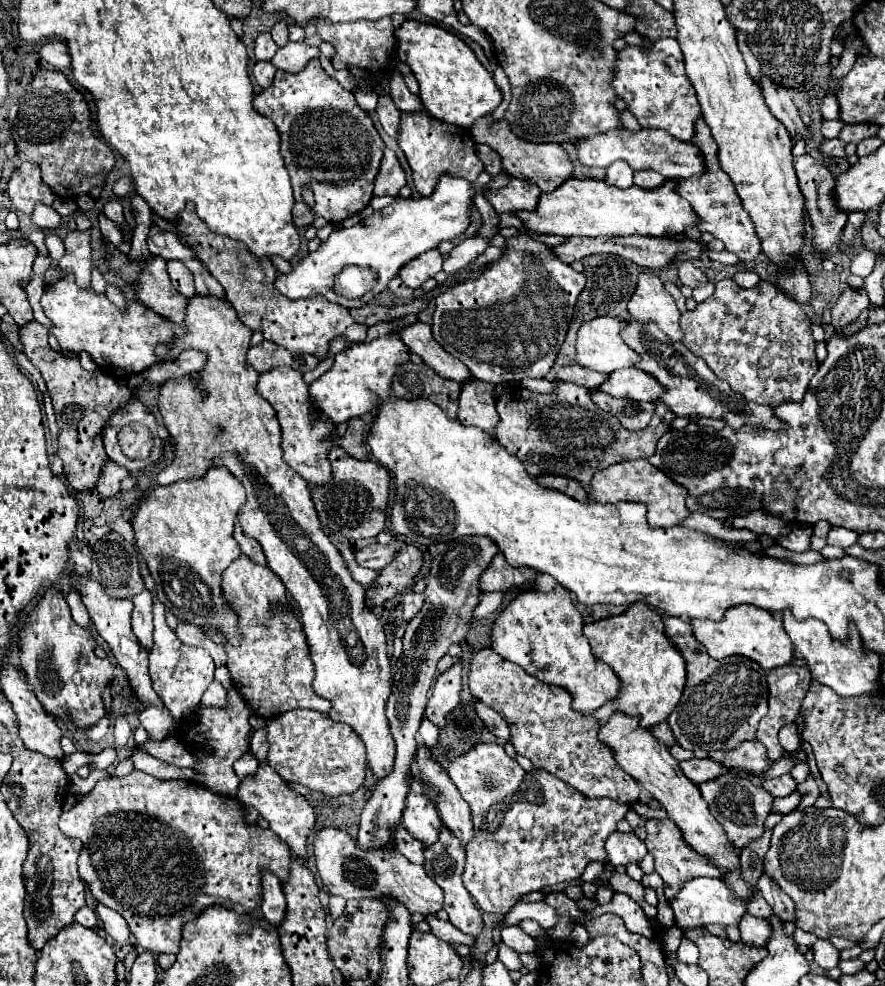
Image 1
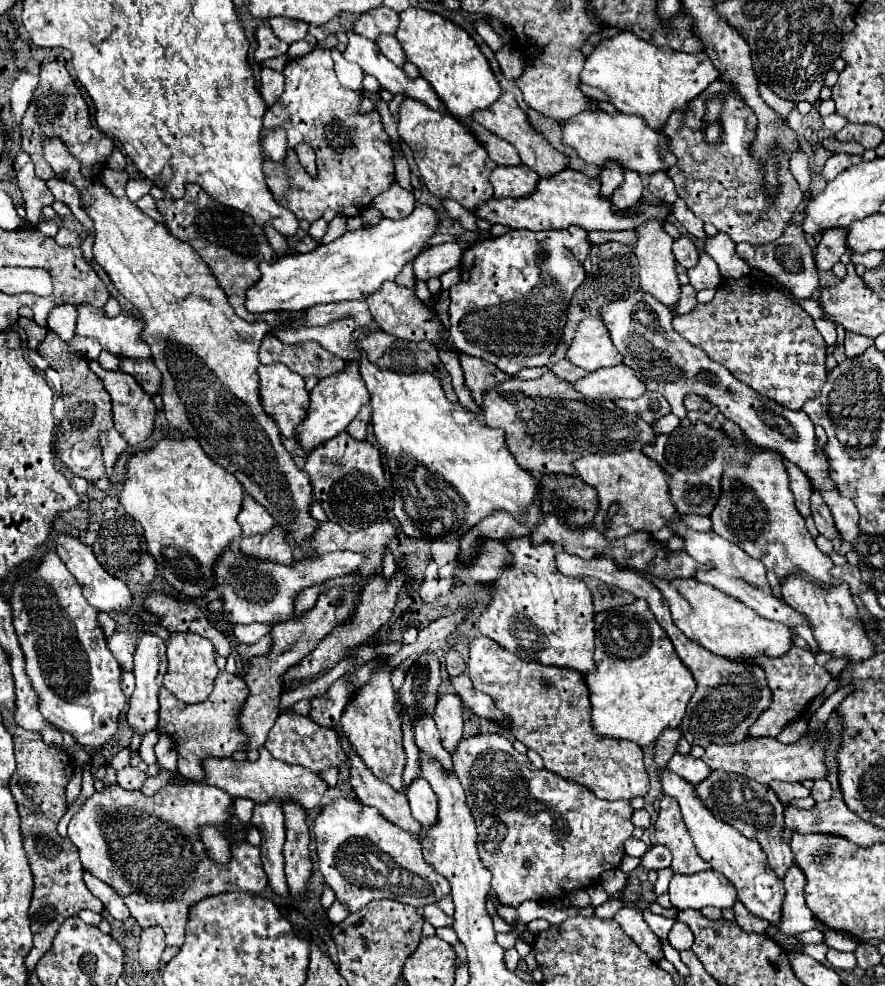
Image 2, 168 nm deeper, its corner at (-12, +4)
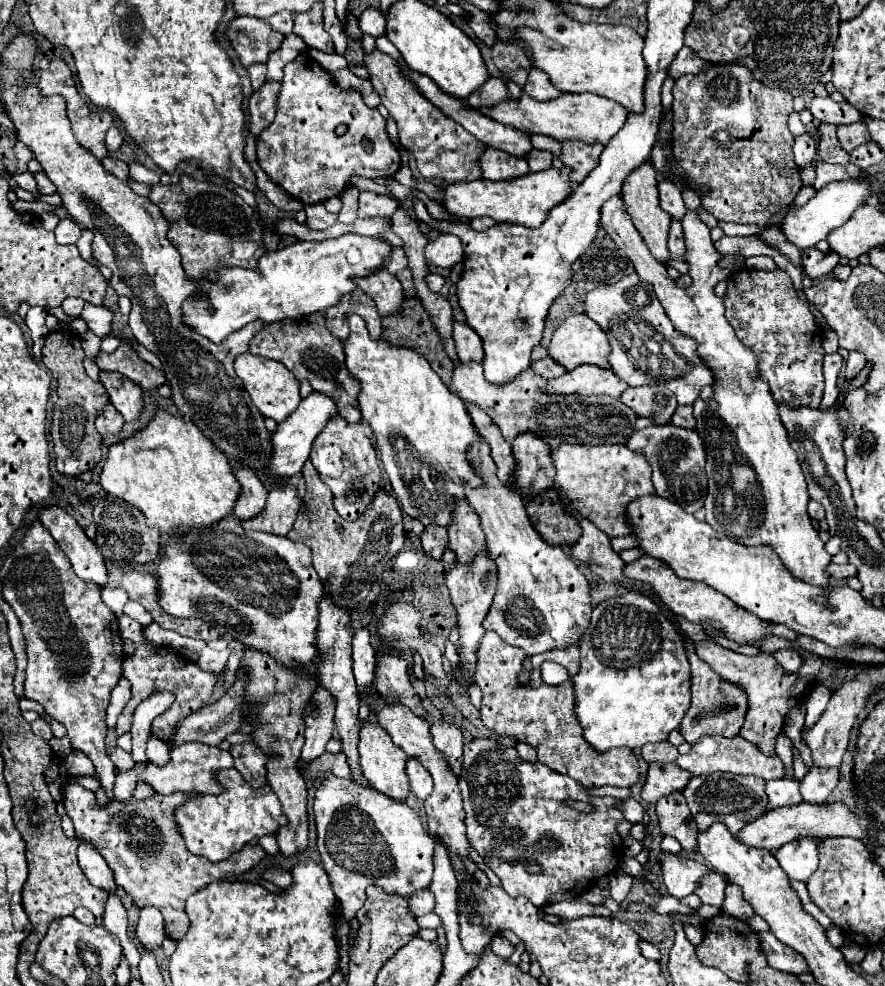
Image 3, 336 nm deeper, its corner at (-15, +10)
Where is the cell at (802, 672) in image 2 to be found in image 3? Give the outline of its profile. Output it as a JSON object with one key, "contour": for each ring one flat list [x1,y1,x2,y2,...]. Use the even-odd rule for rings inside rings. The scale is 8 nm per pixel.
{"contour":[[766,637,764,645,762,645,762,653,756,655,756,657,746,657,746,655,740,655,736,651,720,647,712,639,704,639,704,641,694,643,696,655,704,663,708,663,722,679,726,679,730,683,736,683,748,695,746,721,744,721,738,735,744,737,746,741,754,743,758,749,762,749,768,755,776,755,774,745,776,745,776,739,778,739,778,735,782,731,782,723,784,723,786,713,790,711,790,707,794,707,794,701,800,701,804,697,806,685,810,689,810,685,814,681,814,675,822,669,822,661,820,661,818,655,812,655,812,653,806,653,806,651,798,649,804,663,802,663,802,667,800,667,800,671,796,675,786,675,782,671,782,667,776,663,776,659,770,655,772,651,784,649,784,647,794,649,794,645,790,641,786,641,786,639,782,639,782,637]]}

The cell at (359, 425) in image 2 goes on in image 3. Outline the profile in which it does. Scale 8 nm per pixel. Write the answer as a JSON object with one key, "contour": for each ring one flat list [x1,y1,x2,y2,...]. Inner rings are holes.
{"contour":[[312,313,300,319,286,319,280,323,270,323,264,325,250,341,248,347,250,353,254,355,262,355,274,361,280,361,282,365,286,365,294,377,298,381,308,379,312,385,312,391,324,393,328,395,332,401,336,401,338,413,350,421,356,423,362,419,360,411,358,411,358,401,356,395,360,391,360,383,356,383,356,379,348,373,346,365,344,365,344,347,342,341,336,339,324,323,322,313]]}

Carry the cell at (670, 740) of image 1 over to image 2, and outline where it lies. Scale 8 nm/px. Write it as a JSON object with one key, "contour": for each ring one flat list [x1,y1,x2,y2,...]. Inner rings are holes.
{"contour":[[665,729,665,733,661,733,661,737,657,739,657,753,655,753,655,765,657,767,665,769,669,759,677,753,679,739,681,739,679,729]]}

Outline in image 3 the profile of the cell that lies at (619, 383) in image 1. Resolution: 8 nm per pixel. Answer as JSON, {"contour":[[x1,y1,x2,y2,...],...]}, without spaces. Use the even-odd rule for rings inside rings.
{"contour":[[580,365,558,379,548,379,546,393,556,395,610,395,620,397,628,385,612,369]]}

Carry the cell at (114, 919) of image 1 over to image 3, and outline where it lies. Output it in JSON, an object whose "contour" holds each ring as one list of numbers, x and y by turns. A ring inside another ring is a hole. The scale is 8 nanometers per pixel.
{"contour":[[78,837,78,841,80,841,78,863,80,863,80,869,84,871,84,875,88,877,88,881,92,885,108,891,108,893,114,893,116,891,116,881,114,881,114,875,112,875,110,867,104,861,104,857,86,839]]}

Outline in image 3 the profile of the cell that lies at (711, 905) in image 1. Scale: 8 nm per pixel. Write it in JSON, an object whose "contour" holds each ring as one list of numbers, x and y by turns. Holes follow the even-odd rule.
{"contour":[[662,849,656,855,656,863,664,875,664,889,676,899,684,899,686,895,694,893,698,887,698,879,708,871,708,867,686,855,674,855]]}

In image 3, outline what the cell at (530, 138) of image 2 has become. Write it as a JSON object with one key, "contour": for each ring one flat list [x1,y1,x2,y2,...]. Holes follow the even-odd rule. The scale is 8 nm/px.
{"contour":[[488,77,488,81,480,89,476,89,472,95,468,95,466,101,472,107,482,107,482,105,494,105,504,99,508,99,506,83,500,77]]}

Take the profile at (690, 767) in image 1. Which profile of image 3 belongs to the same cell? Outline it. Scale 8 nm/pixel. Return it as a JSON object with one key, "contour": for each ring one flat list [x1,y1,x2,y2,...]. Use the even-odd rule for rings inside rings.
{"contour":[[652,763,648,767,646,783,640,795,646,803,656,803,664,795,682,791,688,781,690,781,688,771,680,769,676,763]]}

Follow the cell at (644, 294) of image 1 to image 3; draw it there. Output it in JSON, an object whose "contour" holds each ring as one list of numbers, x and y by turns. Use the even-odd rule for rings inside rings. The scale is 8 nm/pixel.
{"contour":[[650,159,648,163,642,163,640,169,632,171,632,175,628,175,628,179,624,181,624,187,622,187,622,199,624,199,624,207,628,211,628,215,632,217,638,233,642,235,644,243,648,245,650,253,660,261,664,263,666,259,670,259,670,253,668,253,668,247,666,247,666,239,668,239,668,225,670,225,670,217,666,215,666,211,660,207,658,203,658,171,652,167]]}

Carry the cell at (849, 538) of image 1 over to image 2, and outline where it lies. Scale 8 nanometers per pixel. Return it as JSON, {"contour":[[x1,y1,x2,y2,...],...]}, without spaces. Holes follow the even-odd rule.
{"contour":[[811,495,811,511,813,511,813,519,815,519,815,525,819,529,819,533,827,539,841,539,841,535,837,535,837,529,833,525,833,517,827,509,827,505,819,499,819,495]]}

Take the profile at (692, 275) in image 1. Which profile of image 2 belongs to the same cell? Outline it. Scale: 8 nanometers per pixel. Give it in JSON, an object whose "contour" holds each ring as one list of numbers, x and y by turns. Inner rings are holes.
{"contour":[[679,237,677,241,673,241,673,255,677,263,683,265,685,269,691,269,699,263,699,253,689,237]]}

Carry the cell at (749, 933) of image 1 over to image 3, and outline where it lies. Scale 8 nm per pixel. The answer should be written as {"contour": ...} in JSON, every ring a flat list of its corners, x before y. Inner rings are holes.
{"contour":[[732,883,724,891,724,903,722,903,720,911,724,911,726,915,736,915,736,919,744,919,744,921,748,917,752,917,752,913,754,913,752,907,746,903,740,887,736,887]]}

